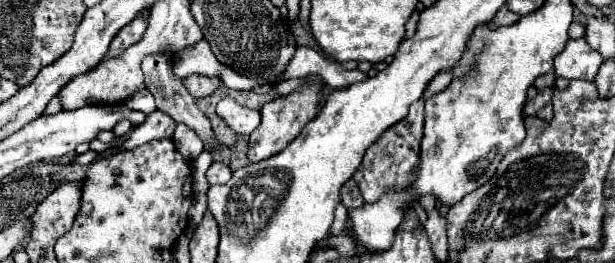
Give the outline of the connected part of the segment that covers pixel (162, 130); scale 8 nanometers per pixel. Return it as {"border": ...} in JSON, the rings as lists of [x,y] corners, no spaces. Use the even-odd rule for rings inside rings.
{"border":[[[157,109],[151,115],[147,115],[145,123],[135,127],[135,131],[121,147],[117,147],[117,151],[133,151],[135,147],[145,145],[153,139],[171,139],[173,131],[175,131],[175,121]]]}

